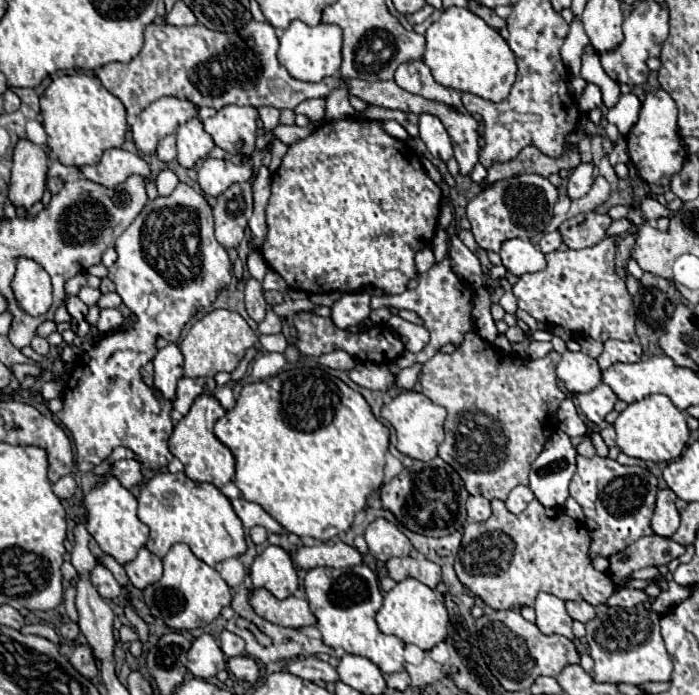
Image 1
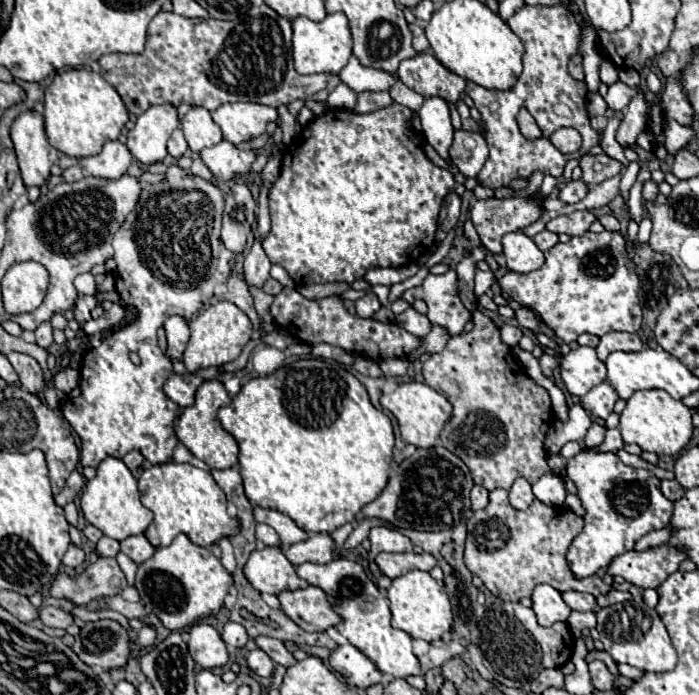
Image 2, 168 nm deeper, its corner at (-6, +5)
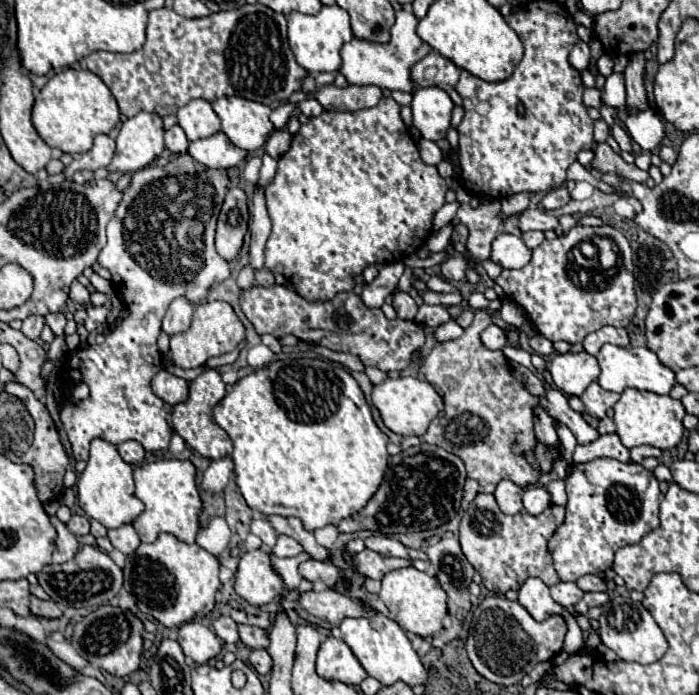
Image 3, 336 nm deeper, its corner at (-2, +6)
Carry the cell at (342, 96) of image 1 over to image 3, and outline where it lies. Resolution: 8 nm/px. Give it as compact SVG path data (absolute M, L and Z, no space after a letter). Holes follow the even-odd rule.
M401 9L395 13L395 25L389 31L391 37L387 43L375 43L369 39L353 37L341 49L343 65L341 65L339 73L343 73L347 83L351 83L351 85L377 85L381 91L415 89L415 83L411 81L411 67L431 51L431 47L425 41L421 41L415 31L417 23L419 23L419 19L411 11Z

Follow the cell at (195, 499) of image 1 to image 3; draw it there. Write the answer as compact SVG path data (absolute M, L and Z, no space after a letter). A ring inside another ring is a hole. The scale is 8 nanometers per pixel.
M158 459L135 467L135 497L143 501L143 513L133 521L133 527L143 543L155 541L159 533L171 533L183 543L193 543L199 531L201 499L195 487L195 467L189 460Z

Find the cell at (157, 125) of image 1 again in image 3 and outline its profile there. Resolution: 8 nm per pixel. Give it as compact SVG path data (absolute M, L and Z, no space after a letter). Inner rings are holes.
M139 113L121 125L117 151L107 165L109 173L135 173L149 167L163 153L163 119L155 113Z

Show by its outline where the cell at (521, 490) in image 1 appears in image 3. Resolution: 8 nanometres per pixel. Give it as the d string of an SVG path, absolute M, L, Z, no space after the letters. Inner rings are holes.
M501 481L495 489L495 499L497 499L501 511L507 515L515 515L515 513L523 511L521 497L523 497L523 489L519 485L515 485L513 481Z

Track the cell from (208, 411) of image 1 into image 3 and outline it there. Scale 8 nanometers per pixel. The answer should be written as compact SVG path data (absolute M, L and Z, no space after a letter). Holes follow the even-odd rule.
M207 369L189 383L189 399L183 403L177 403L171 413L171 425L175 433L179 433L185 439L187 447L191 447L193 451L197 451L199 455L207 459L219 459L219 457L227 457L233 453L233 443L229 435L213 421L213 413L211 413L213 407L225 397L225 393L227 389L225 389L225 383L219 371Z

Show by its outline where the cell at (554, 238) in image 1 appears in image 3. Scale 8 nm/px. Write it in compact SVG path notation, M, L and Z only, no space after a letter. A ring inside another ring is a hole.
M525 231L523 235L521 235L521 239L523 239L523 243L529 247L529 249L535 249L535 247L539 247L541 243L543 243L543 231Z

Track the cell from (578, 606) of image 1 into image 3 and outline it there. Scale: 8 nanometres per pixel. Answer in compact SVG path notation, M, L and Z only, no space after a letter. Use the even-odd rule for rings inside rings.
M561 581L561 583L557 583L557 585L551 587L551 597L553 597L559 605L571 609L577 601L581 601L583 591L581 591L575 583L563 583L563 581Z

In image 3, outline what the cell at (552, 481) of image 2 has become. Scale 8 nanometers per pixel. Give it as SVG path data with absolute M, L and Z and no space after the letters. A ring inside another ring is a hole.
M539 487L539 489L529 489L523 493L523 509L529 513L529 515L539 515L543 513L547 507L551 505L549 501L549 493Z

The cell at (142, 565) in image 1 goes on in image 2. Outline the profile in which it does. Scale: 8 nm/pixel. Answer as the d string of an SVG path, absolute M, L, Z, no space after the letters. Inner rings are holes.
M131 536L121 542L121 552L127 554L135 564L143 564L155 554L155 548L149 544L145 536Z

